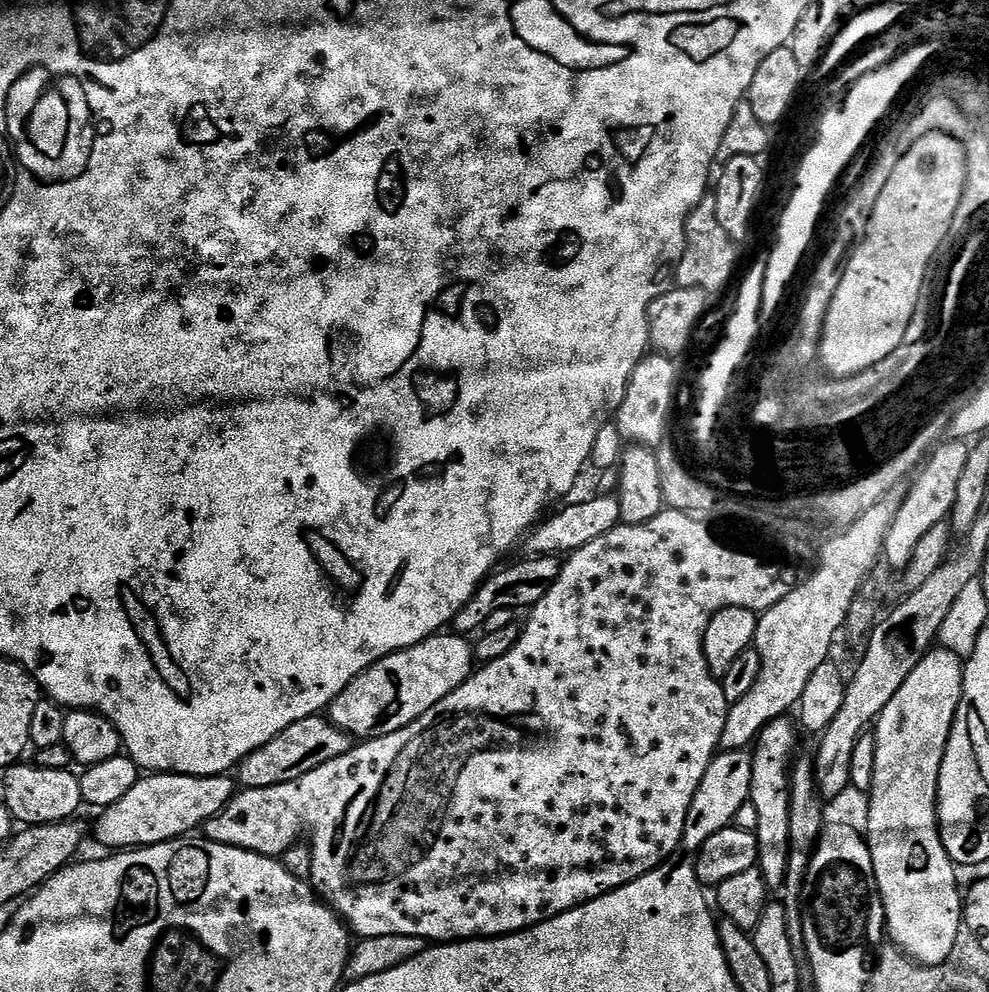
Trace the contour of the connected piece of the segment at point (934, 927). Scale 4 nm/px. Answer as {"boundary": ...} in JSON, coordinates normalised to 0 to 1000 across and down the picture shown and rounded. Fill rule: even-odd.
{"boundary":[[[943,652],[932,663],[932,667],[928,667],[928,671],[924,671],[924,675],[920,675],[920,683],[916,683],[916,688],[912,688],[912,692],[908,692],[908,700],[904,700],[904,704],[900,704],[900,709],[896,711],[896,716],[892,716],[892,720],[884,728],[886,763],[884,764],[884,788],[882,789],[882,797],[878,799],[879,833],[876,838],[876,846],[878,856],[880,857],[880,865],[884,869],[884,881],[888,889],[888,897],[894,910],[897,943],[905,955],[911,956],[915,964],[922,965],[928,972],[960,971],[964,967],[962,965],[963,959],[966,958],[967,951],[971,948],[971,940],[973,944],[973,895],[967,892],[967,879],[969,879],[969,875],[968,872],[963,870],[963,866],[959,864],[959,858],[954,855],[954,847],[950,843],[948,803],[950,800],[950,773],[952,772],[952,764],[959,751],[961,736],[967,723],[967,717],[971,711],[974,691],[975,669],[973,668],[972,662],[957,656],[952,652]]]}

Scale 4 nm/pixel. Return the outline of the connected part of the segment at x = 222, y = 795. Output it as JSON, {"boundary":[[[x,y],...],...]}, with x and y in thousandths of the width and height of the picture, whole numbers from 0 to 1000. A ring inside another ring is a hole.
{"boundary":[[[175,778],[143,781],[135,796],[129,797],[115,813],[104,816],[97,827],[97,847],[105,857],[150,855],[169,847],[181,847],[226,818],[241,797],[234,781],[185,782]]]}

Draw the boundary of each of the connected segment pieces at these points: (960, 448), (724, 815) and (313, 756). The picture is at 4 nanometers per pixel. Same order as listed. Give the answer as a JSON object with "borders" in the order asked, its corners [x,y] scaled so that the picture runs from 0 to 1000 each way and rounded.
{"borders":[[[[956,443],[925,477],[926,485],[923,486],[922,493],[919,491],[915,495],[912,510],[908,514],[900,534],[894,539],[892,560],[902,575],[912,575],[918,570],[924,558],[924,550],[928,550],[928,546],[932,546],[932,538],[936,538],[936,534],[940,534],[940,530],[956,527],[962,521],[965,498],[969,498],[969,482],[977,470],[979,454],[980,449],[974,443]]],[[[729,757],[721,762],[706,796],[702,800],[702,808],[698,808],[696,828],[692,834],[691,854],[697,855],[700,861],[708,858],[721,841],[726,837],[737,834],[743,828],[746,821],[746,813],[757,809],[758,784],[760,783],[760,760],[759,757],[747,758]]],[[[321,720],[313,724],[305,724],[305,728],[297,728],[297,732],[289,732],[285,740],[273,744],[269,752],[257,756],[241,771],[241,790],[244,795],[268,794],[269,792],[285,792],[285,788],[297,788],[305,784],[305,780],[313,780],[313,776],[322,776],[322,772],[330,772],[330,768],[338,768],[338,764],[346,764],[358,753],[357,743],[340,734],[335,726]]]]}

